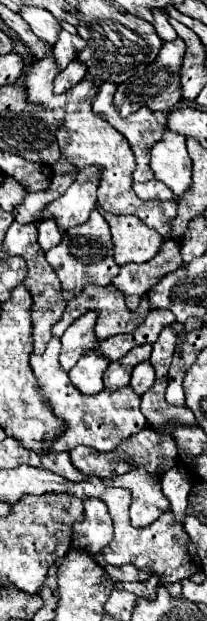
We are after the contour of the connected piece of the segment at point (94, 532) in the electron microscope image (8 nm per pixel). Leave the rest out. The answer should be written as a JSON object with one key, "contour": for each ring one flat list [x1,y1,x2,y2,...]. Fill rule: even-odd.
{"contour":[[100,499,84,501,84,521,74,523,72,547,98,555,112,539,112,519]]}

